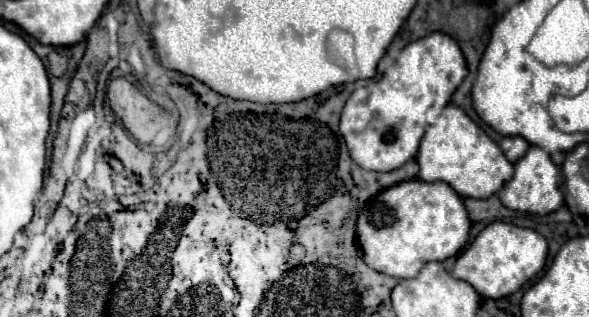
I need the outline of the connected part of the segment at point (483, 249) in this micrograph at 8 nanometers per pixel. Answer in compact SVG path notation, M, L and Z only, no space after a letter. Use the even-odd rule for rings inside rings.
M496 221L480 231L474 243L456 259L452 275L470 283L486 299L500 299L516 293L522 285L534 279L544 269L546 257L548 243L540 233Z

